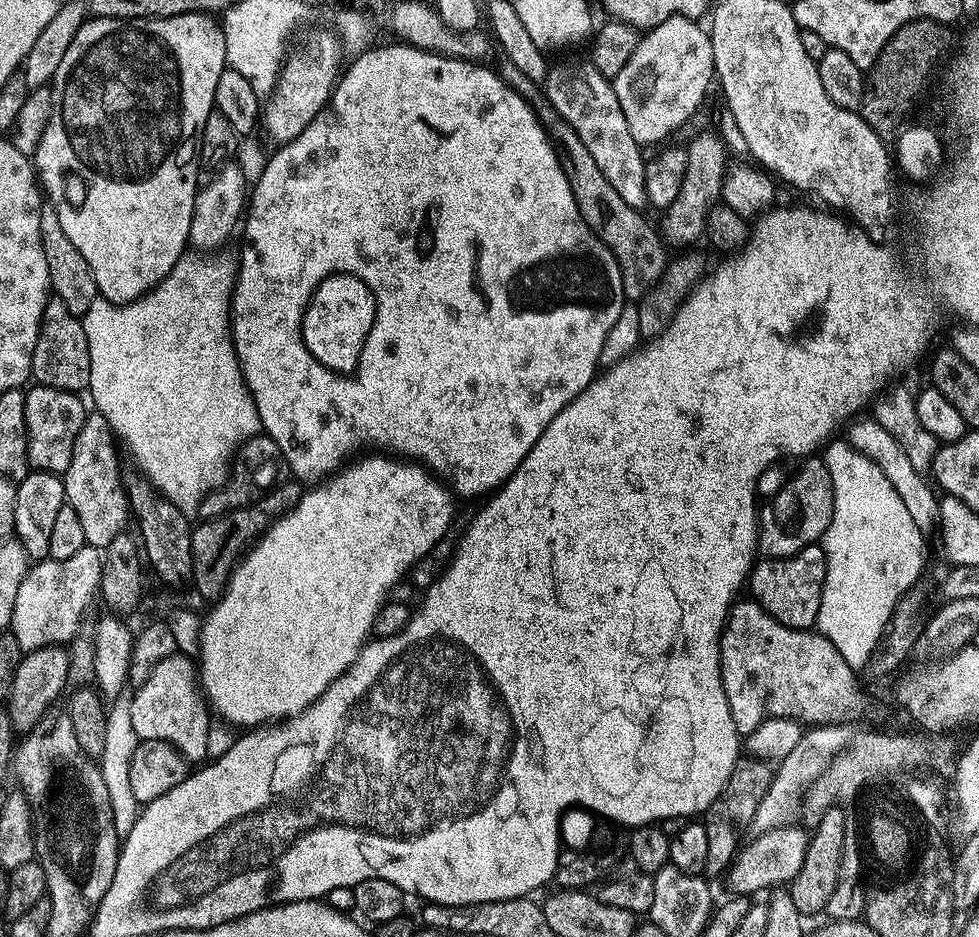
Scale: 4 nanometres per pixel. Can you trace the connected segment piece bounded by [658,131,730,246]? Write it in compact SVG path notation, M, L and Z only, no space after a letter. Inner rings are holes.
M715 131L700 132L693 138L692 144L687 145L688 157L686 158L686 178L682 178L682 190L678 190L678 198L670 202L668 208L663 209L661 220L658 220L658 231L665 245L684 244L680 246L692 246L699 236L703 237L706 232L706 218L712 205L721 199L723 190L724 174L730 165L730 152L723 139Z

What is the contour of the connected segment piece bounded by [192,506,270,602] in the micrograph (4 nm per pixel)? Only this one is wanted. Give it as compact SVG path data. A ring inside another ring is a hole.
M235 508L224 516L197 523L192 530L192 584L207 602L215 602L224 594L228 579L246 549L268 529L270 516L260 508Z

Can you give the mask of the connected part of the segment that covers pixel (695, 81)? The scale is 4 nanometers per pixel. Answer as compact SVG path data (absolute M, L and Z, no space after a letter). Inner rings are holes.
M675 16L647 29L637 39L630 62L626 62L611 81L629 123L630 134L639 145L659 145L662 142L659 140L686 123L699 110L708 87L711 84L713 87L716 67L712 37L700 26L697 21L687 20L685 16Z

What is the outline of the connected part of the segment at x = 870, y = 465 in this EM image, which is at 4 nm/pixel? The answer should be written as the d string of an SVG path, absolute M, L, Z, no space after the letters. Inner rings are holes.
M836 438L831 441L823 449L822 459L826 470L830 470L830 480L834 482L834 518L830 522L830 526L824 531L824 539L822 547L826 554L826 582L822 586L822 602L818 606L818 618L816 619L815 631L835 646L838 654L842 654L842 658L846 658L846 662L851 668L860 670L864 664L867 665L872 659L873 652L876 651L881 640L886 635L888 619L892 616L894 606L900 601L900 595L906 591L910 585L915 584L921 579L924 568L924 544L926 538L919 532L918 526L914 524L910 513L906 510L905 503L898 496L898 490L894 490L890 479L882 472L882 470L871 460L870 457L863 456L858 449L853 448L847 439Z

